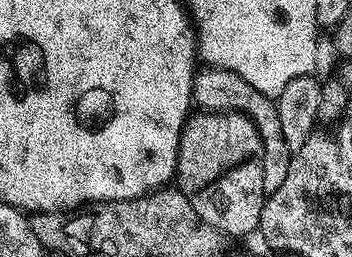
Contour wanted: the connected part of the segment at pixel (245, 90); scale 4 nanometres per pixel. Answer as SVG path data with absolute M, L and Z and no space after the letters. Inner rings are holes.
M203 65L195 72L195 80L191 86L191 97L194 106L199 109L211 109L216 106L215 91L224 99L224 104L230 105L234 110L241 111L250 116L257 125L263 141L263 168L265 169L265 192L270 193L281 186L281 181L285 181L285 173L289 173L292 151L285 143L285 136L281 131L281 117L276 100L272 96L258 91L245 79L239 77L237 73L225 67L212 67Z

